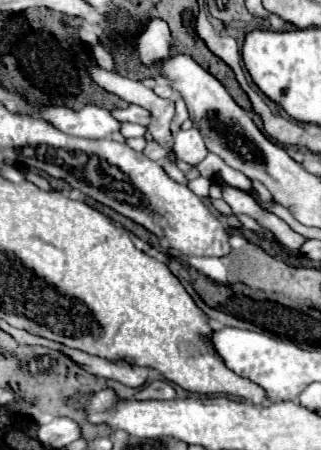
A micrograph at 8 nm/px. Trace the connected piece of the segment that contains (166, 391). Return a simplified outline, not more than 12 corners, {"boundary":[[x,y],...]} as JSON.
{"boundary":[[157,380],[133,398],[173,400],[177,394],[169,382]]}

